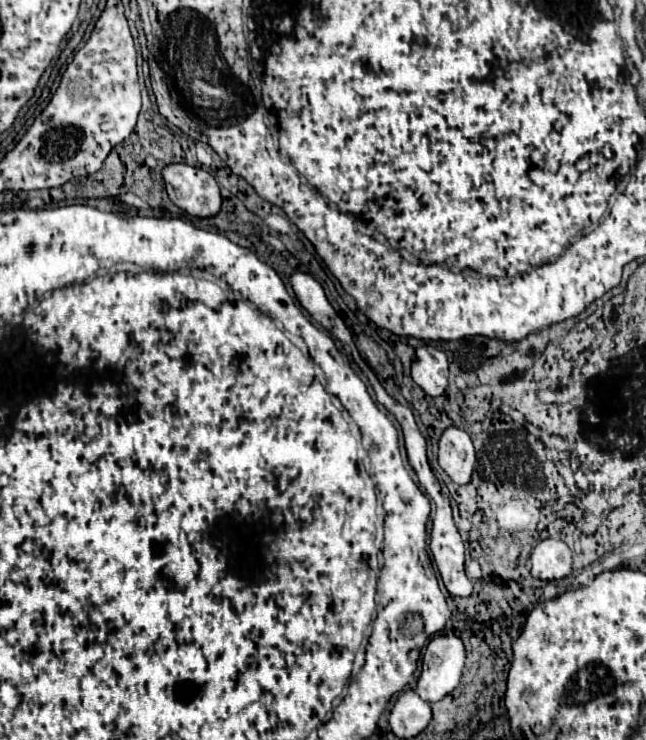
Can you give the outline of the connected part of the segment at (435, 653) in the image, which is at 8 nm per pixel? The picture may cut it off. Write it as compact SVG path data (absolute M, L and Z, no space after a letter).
M437 635L429 641L423 657L423 673L417 681L417 695L435 703L449 695L461 681L465 665L463 641L455 635Z

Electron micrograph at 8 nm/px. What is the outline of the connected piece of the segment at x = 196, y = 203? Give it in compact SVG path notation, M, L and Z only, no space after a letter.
M175 163L163 171L169 199L193 217L215 217L221 211L221 191L211 173L199 167Z

